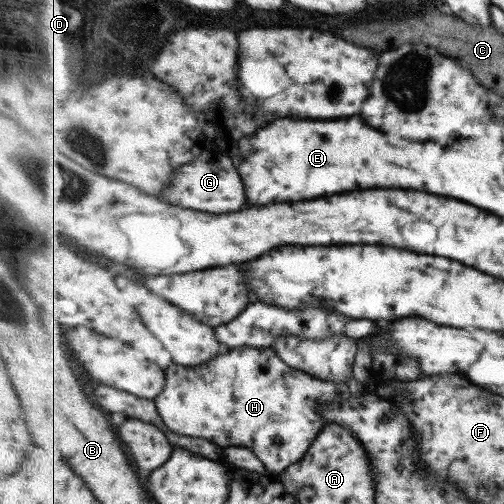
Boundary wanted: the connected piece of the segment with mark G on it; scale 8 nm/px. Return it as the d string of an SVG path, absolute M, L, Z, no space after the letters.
M216 149L205 150L201 156L193 160L195 164L185 164L175 172L173 182L165 190L163 199L183 208L193 209L213 214L236 213L247 204L247 189L243 177L233 166L233 160Z

